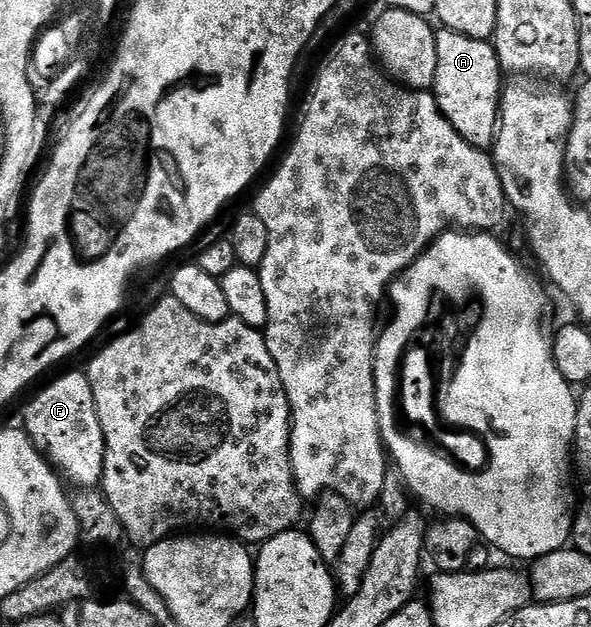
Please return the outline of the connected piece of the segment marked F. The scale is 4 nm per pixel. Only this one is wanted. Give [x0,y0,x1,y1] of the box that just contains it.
[25,373,105,488]

